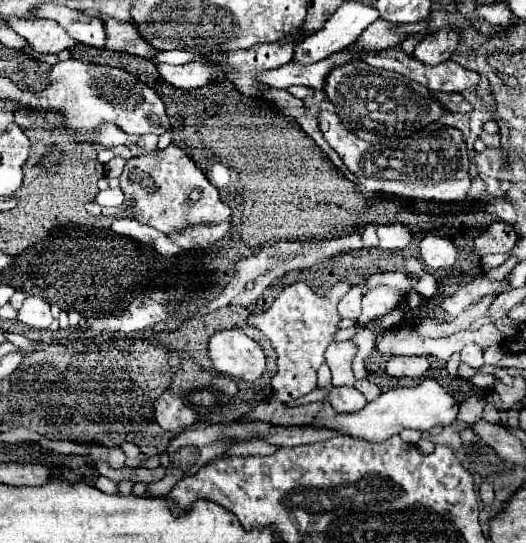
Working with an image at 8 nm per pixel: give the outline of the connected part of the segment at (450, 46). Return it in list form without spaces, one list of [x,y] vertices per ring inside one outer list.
[[[445,27],[433,35],[429,33],[423,41],[419,41],[413,51],[413,57],[427,65],[443,63],[449,59],[449,55],[457,47],[457,43],[459,43],[459,33],[455,29]]]

